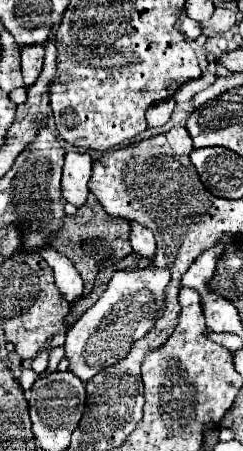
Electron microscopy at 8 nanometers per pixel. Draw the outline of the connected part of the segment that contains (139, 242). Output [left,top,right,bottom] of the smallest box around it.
[131,223,157,259]

